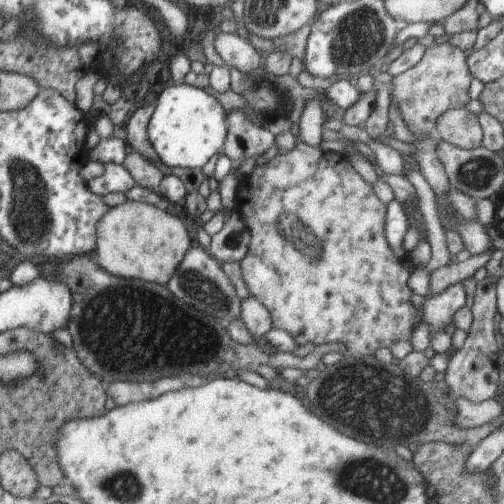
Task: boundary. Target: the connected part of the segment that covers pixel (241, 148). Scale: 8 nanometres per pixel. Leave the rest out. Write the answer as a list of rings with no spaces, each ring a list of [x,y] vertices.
[[[240,109],[228,116],[228,138],[223,154],[230,160],[250,158],[266,152],[275,143],[275,136],[262,125],[257,125]]]

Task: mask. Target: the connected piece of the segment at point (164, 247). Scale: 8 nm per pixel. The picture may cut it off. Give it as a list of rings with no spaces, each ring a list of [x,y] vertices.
[[[127,200],[111,207],[98,224],[97,264],[111,276],[168,286],[189,250],[188,230],[180,216],[151,204]]]

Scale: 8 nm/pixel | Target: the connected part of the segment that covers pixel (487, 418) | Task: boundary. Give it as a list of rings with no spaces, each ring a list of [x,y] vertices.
[[[496,398],[483,401],[482,403],[471,403],[466,399],[456,400],[457,418],[456,425],[460,430],[471,429],[478,425],[484,425],[493,421],[502,414],[503,408]]]

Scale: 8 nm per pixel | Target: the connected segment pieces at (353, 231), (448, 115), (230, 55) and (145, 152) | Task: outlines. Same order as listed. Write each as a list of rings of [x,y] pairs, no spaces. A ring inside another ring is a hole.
[[[300,141],[285,154],[276,155],[264,165],[256,165],[253,172],[241,180],[234,210],[245,220],[251,234],[249,249],[240,262],[243,279],[252,296],[268,309],[274,328],[288,332],[299,346],[313,342],[318,348],[327,348],[331,343],[339,342],[348,348],[350,356],[362,358],[374,356],[378,347],[390,348],[396,340],[410,340],[412,329],[422,318],[416,315],[417,308],[410,301],[413,292],[408,287],[408,278],[411,273],[406,269],[409,256],[396,252],[390,246],[385,235],[387,206],[374,192],[373,186],[356,172],[346,155],[327,150],[324,146],[313,147]]]
[[[468,108],[447,110],[437,120],[437,137],[460,147],[475,149],[483,141],[483,128],[479,118]]]
[[[216,31],[213,40],[218,56],[222,58],[229,68],[237,68],[249,73],[260,66],[259,52],[238,33],[222,33]]]
[[[150,106],[137,108],[130,116],[128,124],[126,124],[126,138],[128,139],[127,144],[129,149],[139,152],[143,157],[153,161],[158,168],[162,168],[162,161],[156,158],[153,146],[150,142],[147,128],[149,120],[151,119],[152,113],[155,107]]]

